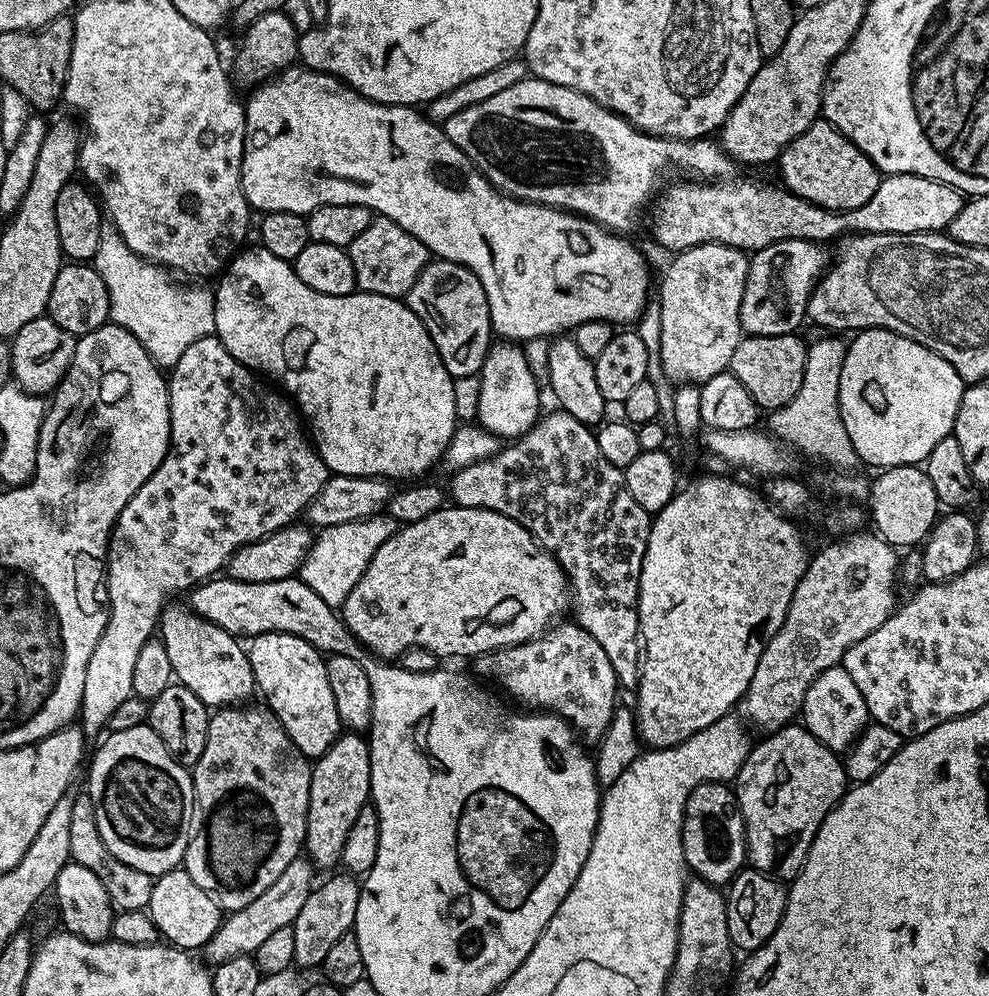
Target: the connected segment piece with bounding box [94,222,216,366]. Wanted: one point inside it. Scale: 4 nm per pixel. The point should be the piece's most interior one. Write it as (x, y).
(164, 316)

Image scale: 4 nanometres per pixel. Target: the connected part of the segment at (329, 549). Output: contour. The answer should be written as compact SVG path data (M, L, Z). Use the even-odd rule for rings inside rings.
M387 512L374 515L370 519L338 523L337 526L321 529L313 539L312 548L300 567L298 578L310 586L327 605L341 607L350 590L365 572L378 546L382 546L399 529L397 520Z

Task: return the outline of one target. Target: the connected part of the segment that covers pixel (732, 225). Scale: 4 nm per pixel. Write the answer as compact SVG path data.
M918 174L885 175L878 190L862 206L849 212L818 207L784 188L755 184L752 180L725 179L723 182L672 184L655 197L654 238L671 253L696 245L719 243L743 252L765 249L784 240L810 240L819 244L845 234L914 234L948 229L966 202L964 193L946 182L922 178Z

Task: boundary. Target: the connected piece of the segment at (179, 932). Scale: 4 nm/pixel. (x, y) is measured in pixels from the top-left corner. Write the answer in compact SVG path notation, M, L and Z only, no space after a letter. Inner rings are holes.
M182 866L171 868L169 872L163 872L153 879L146 911L148 917L156 923L157 933L168 944L185 950L203 949L219 930L222 919L222 909L216 899L202 890L202 886L198 886L198 882L194 882L194 878L190 878L190 874Z

